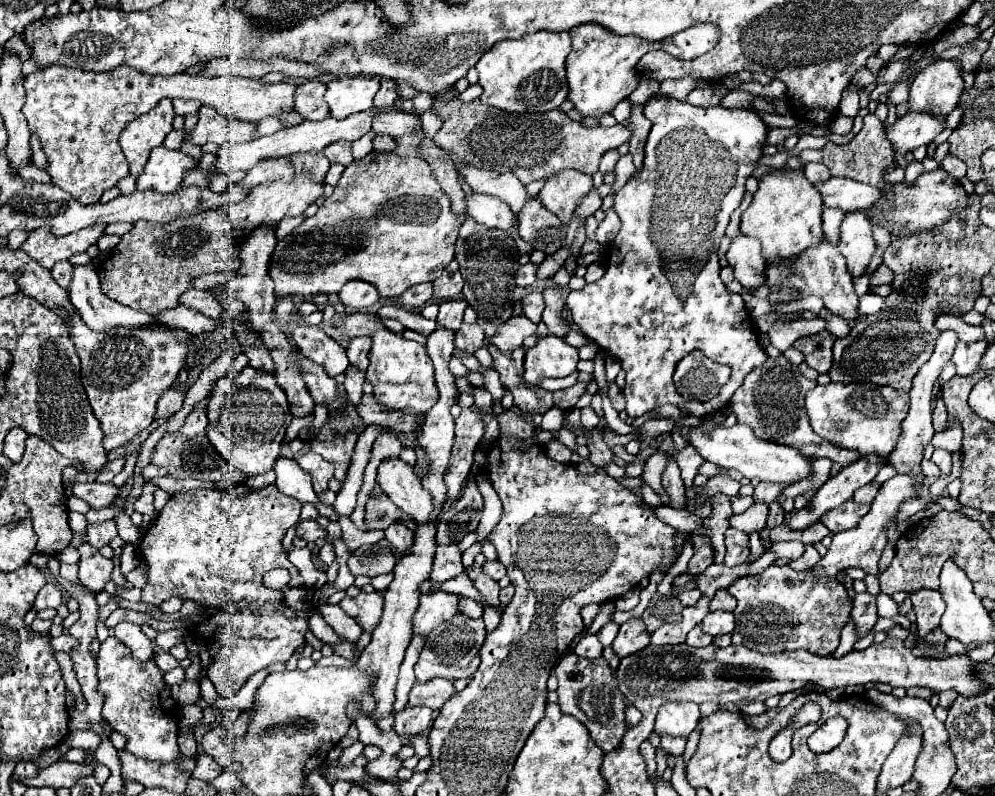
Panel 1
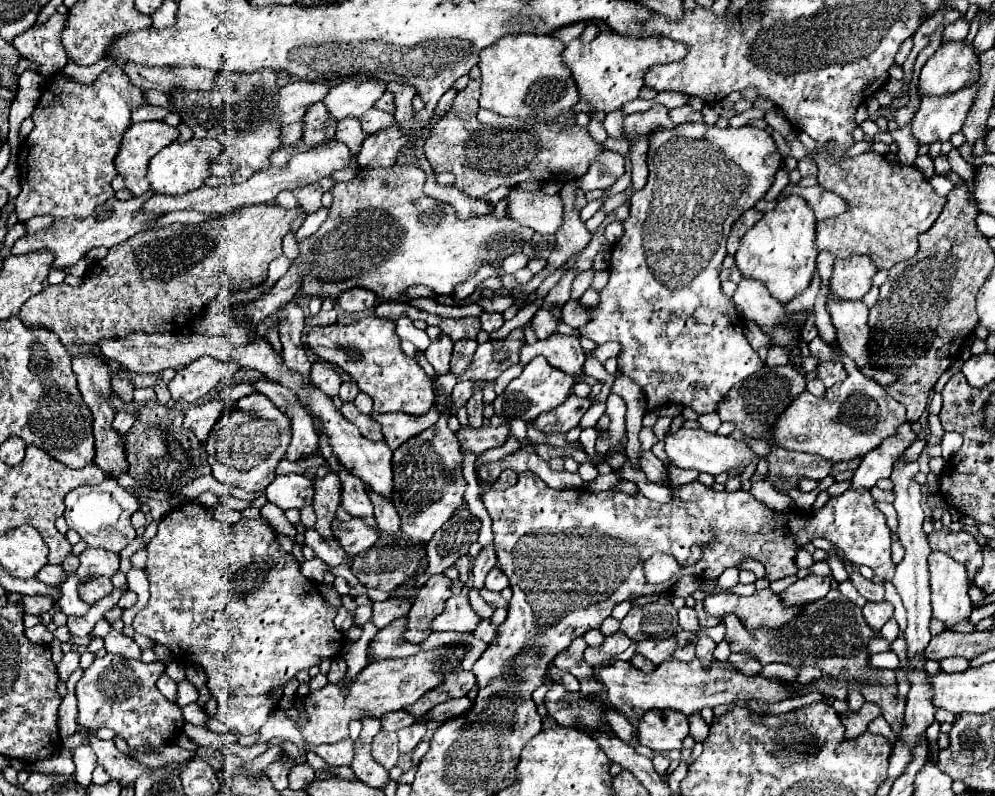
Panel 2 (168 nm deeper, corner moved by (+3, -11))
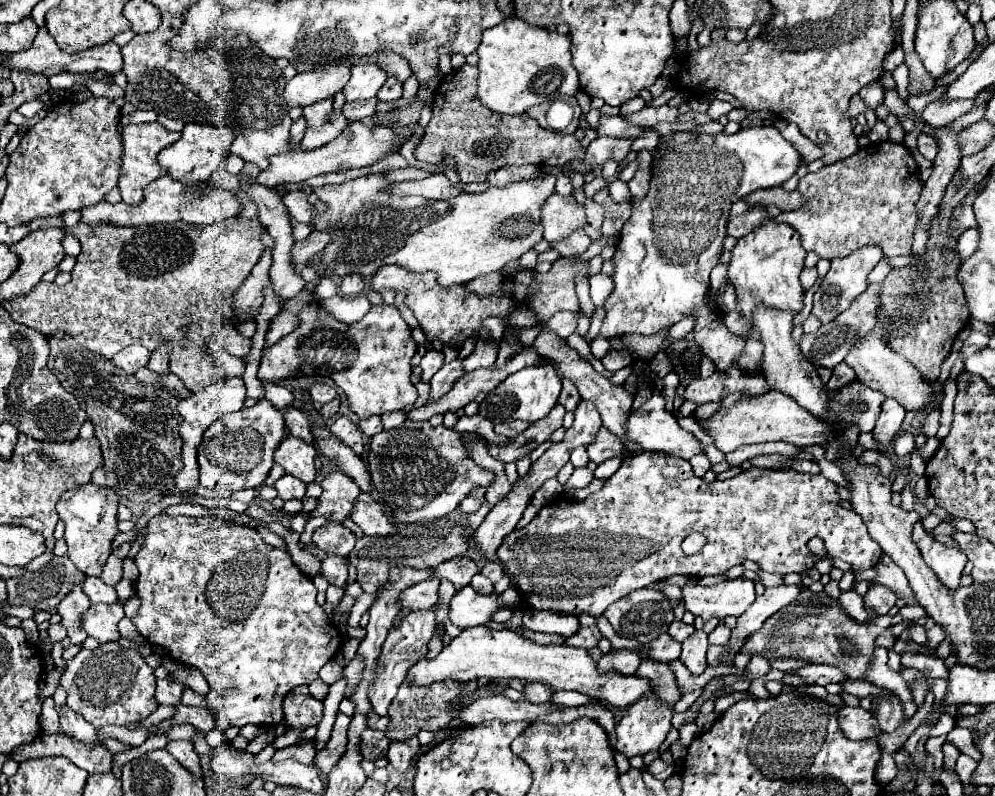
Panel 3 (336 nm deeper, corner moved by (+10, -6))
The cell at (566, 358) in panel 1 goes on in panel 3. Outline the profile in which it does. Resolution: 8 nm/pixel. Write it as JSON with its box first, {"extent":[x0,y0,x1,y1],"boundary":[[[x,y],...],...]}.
{"extent":[480,363,562,423],"boundary":[[[546,363],[530,365],[530,367],[524,367],[524,369],[508,375],[508,379],[504,379],[488,395],[488,399],[480,403],[480,415],[488,417],[492,423],[512,421],[512,419],[524,419],[524,421],[534,423],[534,421],[546,417],[550,413],[550,409],[558,403],[560,389],[562,389],[562,379],[558,377],[558,373],[554,371],[552,365],[546,365]]]}

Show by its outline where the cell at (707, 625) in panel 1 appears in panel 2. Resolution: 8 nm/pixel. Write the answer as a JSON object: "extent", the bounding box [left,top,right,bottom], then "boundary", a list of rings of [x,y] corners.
{"extent":[697,636,715,670],"boundary":[[[699,636],[699,642],[697,642],[697,658],[701,660],[703,668],[709,670],[711,668],[711,662],[713,662],[713,650],[715,650],[715,642],[709,638],[709,636]]]}

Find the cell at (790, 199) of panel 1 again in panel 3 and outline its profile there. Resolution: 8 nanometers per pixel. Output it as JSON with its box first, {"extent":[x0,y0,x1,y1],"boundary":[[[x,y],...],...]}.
{"extent":[728,219,806,319],"boundary":[[[766,219],[750,235],[738,239],[728,267],[728,279],[734,283],[738,293],[738,311],[748,319],[752,319],[752,309],[756,303],[800,311],[804,291],[798,277],[804,269],[804,257],[806,251],[800,245],[794,227],[786,227],[786,223],[778,223],[774,219]]]}

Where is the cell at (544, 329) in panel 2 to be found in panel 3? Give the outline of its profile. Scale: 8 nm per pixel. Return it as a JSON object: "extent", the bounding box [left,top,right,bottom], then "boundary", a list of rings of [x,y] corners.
{"extent":[544,311,576,339],"boundary":[[[558,311],[544,325],[550,331],[558,333],[562,339],[566,339],[570,333],[576,331],[576,315],[574,313],[568,313],[568,311]]]}

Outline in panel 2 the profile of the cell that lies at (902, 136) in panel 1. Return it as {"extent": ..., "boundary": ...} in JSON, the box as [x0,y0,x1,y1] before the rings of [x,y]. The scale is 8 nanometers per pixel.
{"extent":[913,82,979,144],"boundary":[[[979,82],[947,96],[923,96],[921,108],[913,118],[913,134],[919,144],[945,142],[959,132],[977,92]]]}

